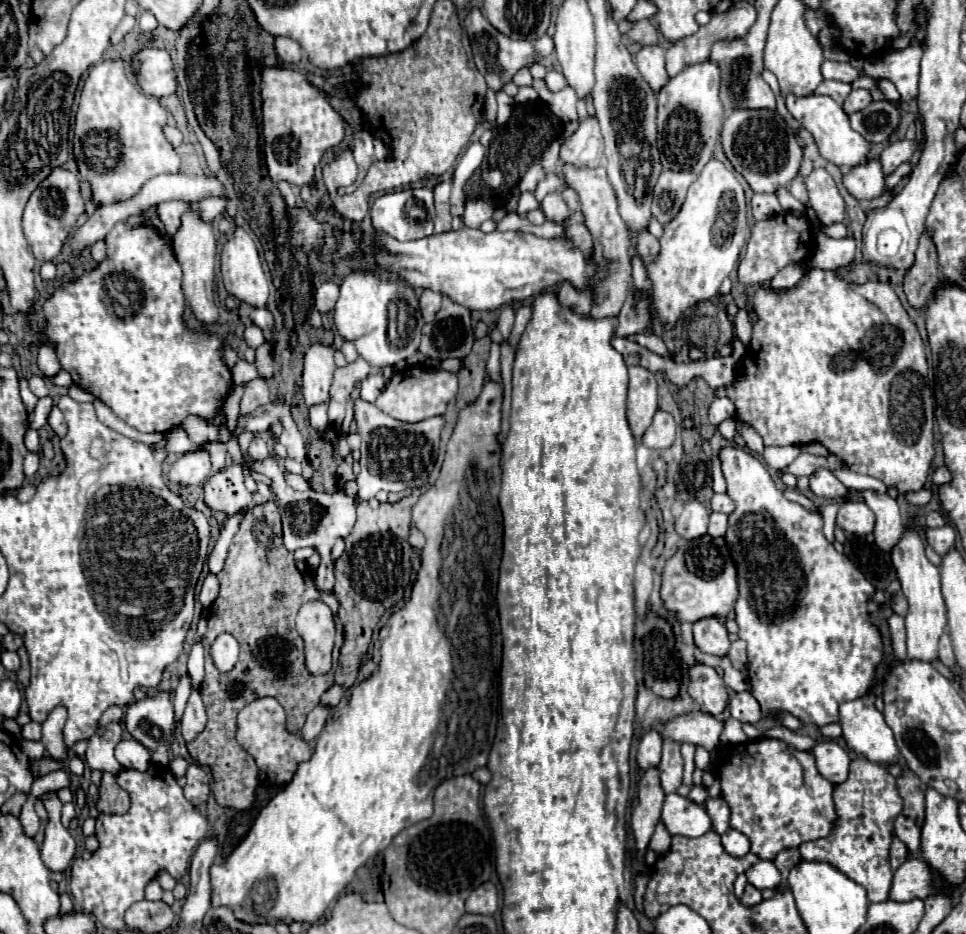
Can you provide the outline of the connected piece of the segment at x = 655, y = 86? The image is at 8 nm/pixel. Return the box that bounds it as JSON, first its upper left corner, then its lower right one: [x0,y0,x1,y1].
[636,45,668,91]

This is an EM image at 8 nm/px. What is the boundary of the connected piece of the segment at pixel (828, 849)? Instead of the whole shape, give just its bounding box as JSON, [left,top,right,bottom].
[798,757,902,903]

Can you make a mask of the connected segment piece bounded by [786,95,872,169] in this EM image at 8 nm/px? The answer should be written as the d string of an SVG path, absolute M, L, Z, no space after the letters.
M788 95L786 97L786 107L790 111L790 115L812 133L818 151L824 159L828 159L830 163L838 165L838 167L856 167L860 163L864 163L868 159L868 153L872 149L872 145L850 127L850 119L844 113L844 109L830 97L824 95L808 95L808 97L796 97L796 95Z

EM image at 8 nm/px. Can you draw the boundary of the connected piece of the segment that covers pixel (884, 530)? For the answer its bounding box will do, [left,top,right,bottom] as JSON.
[862,491,904,551]

